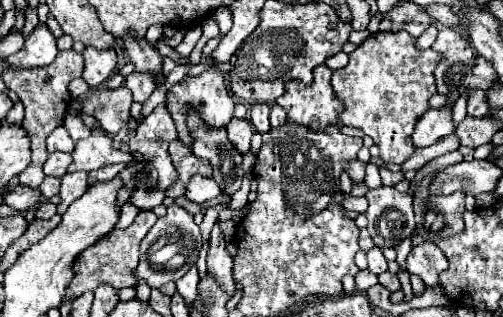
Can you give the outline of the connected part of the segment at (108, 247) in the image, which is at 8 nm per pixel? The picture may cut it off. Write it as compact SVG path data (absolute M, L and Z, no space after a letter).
M151 210L140 211L135 221L125 230L113 230L107 240L87 248L81 252L79 260L73 264L75 268L75 280L71 282L71 288L67 290L67 298L77 298L85 290L93 290L99 284L111 284L113 288L123 288L123 286L135 286L137 280L133 276L133 270L139 262L139 242L147 234L158 220L157 216Z

